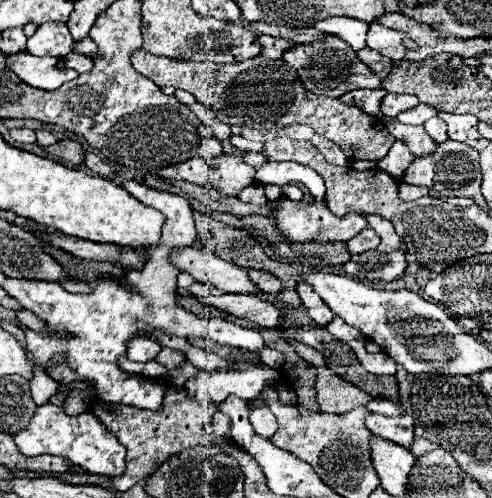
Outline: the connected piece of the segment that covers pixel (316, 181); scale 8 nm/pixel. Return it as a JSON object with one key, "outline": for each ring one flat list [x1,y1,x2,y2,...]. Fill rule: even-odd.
{"outline":[[266,161,256,171,256,181,262,183,262,185,274,185,276,183,278,187,282,187,286,183,302,183,312,201,324,203,326,187,324,187,322,177,314,169,310,169,306,165,300,165,300,163]]}

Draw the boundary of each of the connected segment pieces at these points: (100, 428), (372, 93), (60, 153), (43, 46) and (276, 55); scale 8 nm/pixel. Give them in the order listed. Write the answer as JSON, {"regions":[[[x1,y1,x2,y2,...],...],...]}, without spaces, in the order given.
{"regions":[[[46,403,36,409,26,429,14,435,14,443,24,457,55,455,63,457,92,475,118,477,126,469,126,449,122,443,98,421,92,411,84,411,76,417,64,413,62,407]],[[360,89,360,91,352,91,346,93,344,97,340,97,340,101,344,101,346,105,356,105,358,109,364,109,364,113,380,117,380,101,386,95,386,91,380,89]],[[62,139,56,145,44,147,44,151,62,159,62,161,72,163,72,165,82,165,84,163,84,149,78,141,72,141,72,139]],[[44,23,28,39,28,53,44,57,66,57,72,51,72,35,66,23]],[[260,35,258,41,262,45,260,55,264,55,268,59,280,59,286,49,294,47,292,41,288,41,288,39,276,39,276,37,270,37,270,35]]]}

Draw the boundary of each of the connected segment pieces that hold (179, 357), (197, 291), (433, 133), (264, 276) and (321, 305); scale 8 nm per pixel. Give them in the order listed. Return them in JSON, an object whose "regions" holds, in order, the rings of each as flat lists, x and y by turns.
{"regions":[[[162,347,162,351,158,353,156,361,160,365,164,365,166,369,176,369,184,361,184,355,182,355,182,351,174,351,170,347]],[[194,281,192,287,188,287,188,291,194,295,194,297,206,297,206,295,220,296,223,295,222,291,208,285,208,283,198,283]],[[440,117,428,119,428,121,424,123,424,127,426,127,428,135,430,135,436,143,442,143,442,141,448,139,448,135,446,135,446,123,444,123]],[[250,269,248,271,248,277,250,281,262,289,264,293,270,293,270,295,278,295,282,291,282,283,268,271,258,271,258,269]],[[300,281,300,283,296,285,296,293,298,293,302,305,306,307,308,315,312,317,314,323,318,323,320,327,326,327,326,325,334,319,334,313,332,313,332,311,328,309,328,305,314,293,314,289,312,289,308,283]]]}

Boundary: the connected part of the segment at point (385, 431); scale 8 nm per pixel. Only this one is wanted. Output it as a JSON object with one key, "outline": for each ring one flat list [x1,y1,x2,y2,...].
{"outline":[[370,413,366,417,366,427,376,435,376,437,384,437,388,441,394,441,398,445,410,447,414,441,414,425,412,425,412,417,402,413,396,417,388,417,382,413]]}

